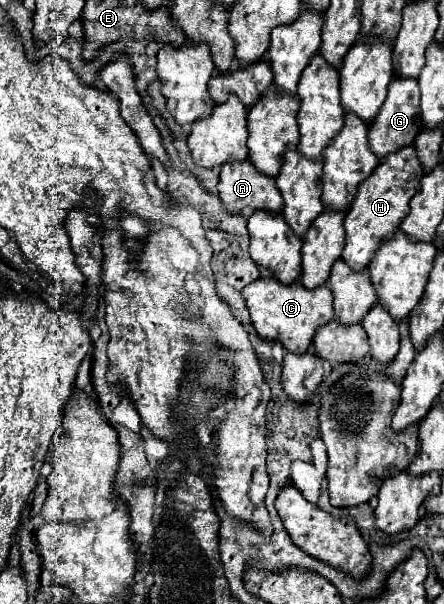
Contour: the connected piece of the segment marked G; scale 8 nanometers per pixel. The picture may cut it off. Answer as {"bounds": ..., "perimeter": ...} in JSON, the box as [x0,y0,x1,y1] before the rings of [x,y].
{"bounds":[370,77,422,159],"perimeter":[[[394,77],[394,81],[390,81],[388,85],[388,95],[386,101],[382,103],[378,115],[374,117],[374,121],[370,123],[370,149],[378,155],[378,159],[382,159],[384,155],[400,149],[402,145],[408,145],[416,139],[416,135],[422,129],[422,119],[420,119],[420,89],[418,89],[418,81],[410,79],[410,77]]]}

